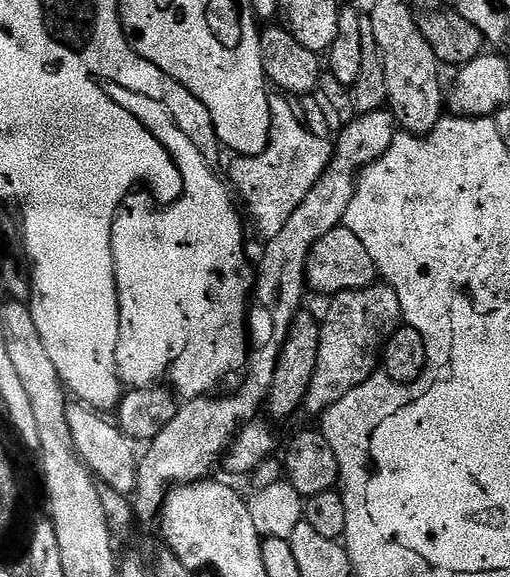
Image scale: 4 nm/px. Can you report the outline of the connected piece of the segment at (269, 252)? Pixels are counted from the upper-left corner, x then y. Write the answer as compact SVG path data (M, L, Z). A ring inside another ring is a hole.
M380 111L378 113L361 113L356 115L351 122L344 124L337 134L337 140L333 145L333 156L331 164L327 166L321 179L311 188L309 195L301 199L297 211L289 215L289 223L281 227L281 231L266 242L263 249L263 258L257 264L255 275L255 287L253 290L253 304L247 314L247 328L249 330L249 352L247 354L247 364L245 372L247 378L239 385L236 393L231 393L228 397L220 395L208 395L206 397L192 397L184 400L179 406L177 415L173 415L173 420L161 435L157 435L154 441L146 446L146 453L139 458L139 474L137 475L137 487L133 494L133 504L135 516L140 522L160 520L165 508L165 502L169 496L170 487L182 487L190 485L193 481L201 481L212 476L211 468L215 464L220 464L221 458L231 448L238 432L249 421L254 421L260 416L261 410L268 404L270 388L273 385L273 375L277 371L278 357L282 353L283 344L286 342L288 331L291 324L301 312L299 304L303 301L303 289L308 288L307 284L307 260L314 247L322 237L329 235L329 231L340 228L343 223L343 216L349 207L349 203L355 194L355 183L360 172L381 159L385 151L393 143L397 126L394 117L390 112Z

